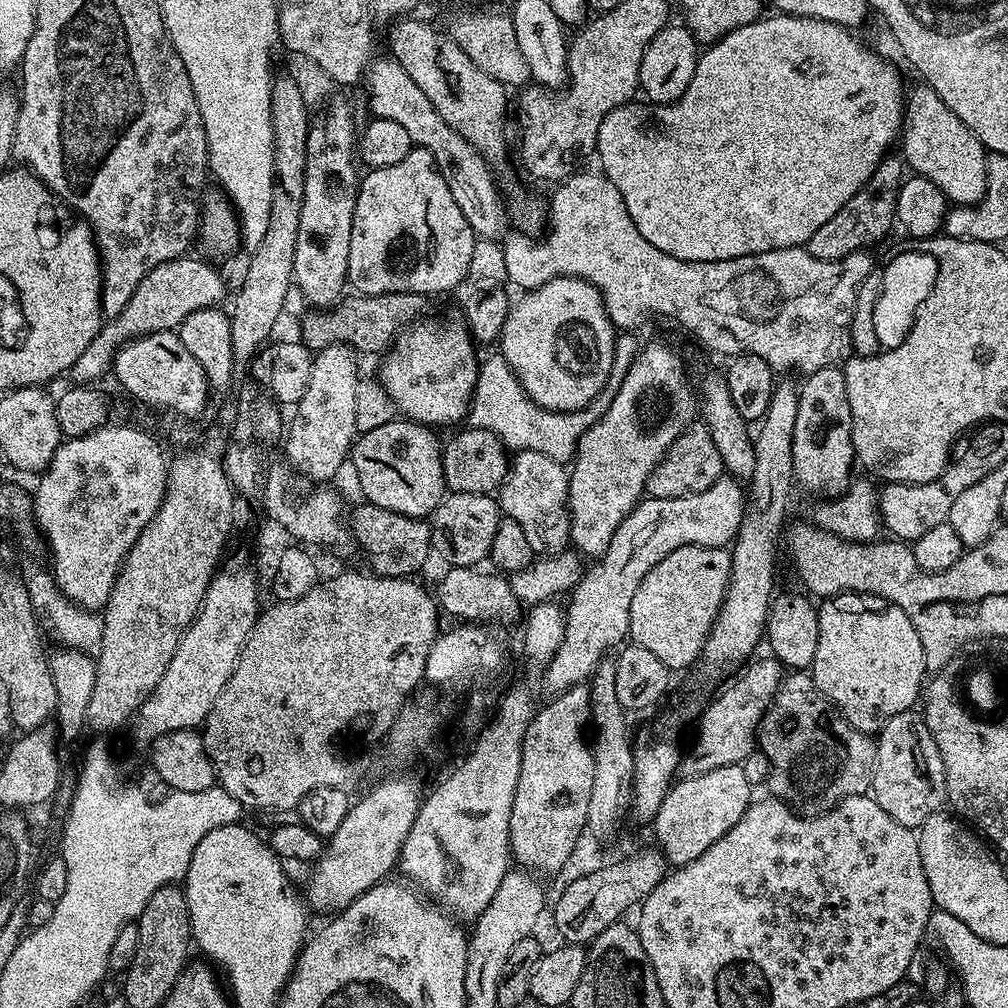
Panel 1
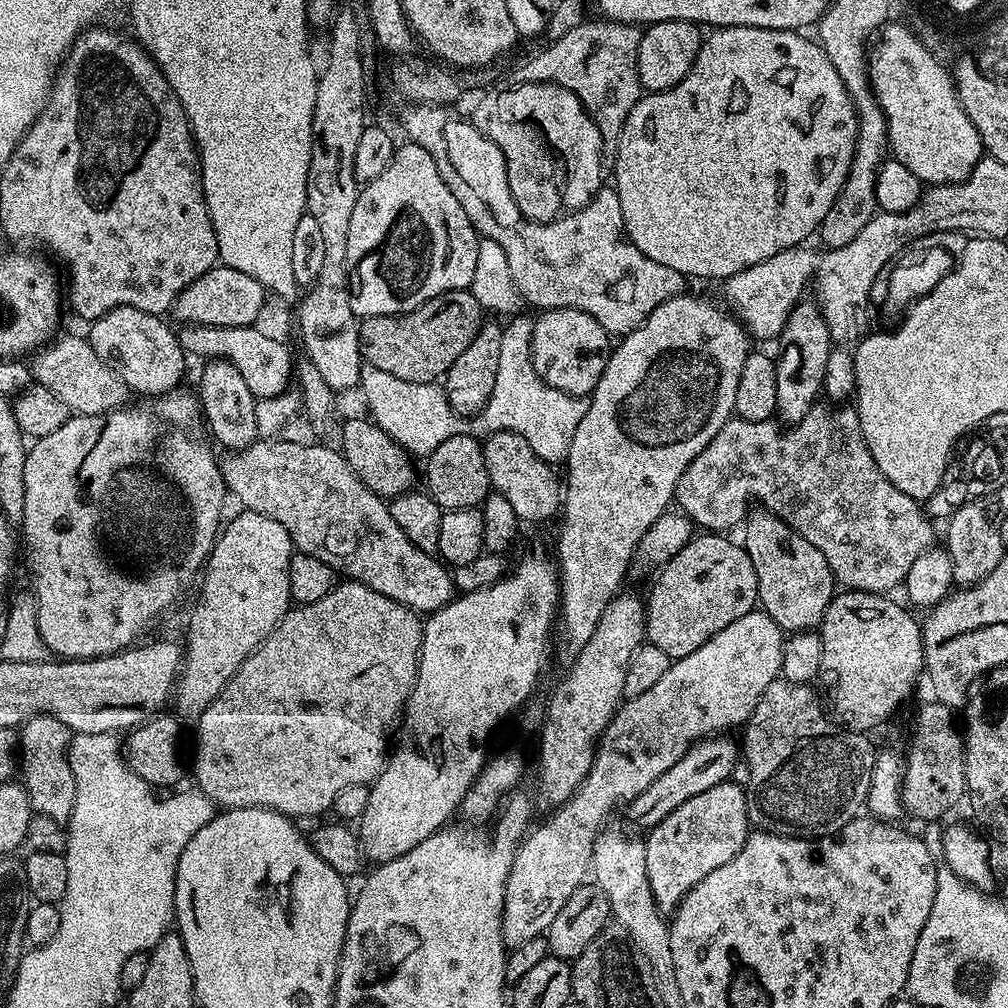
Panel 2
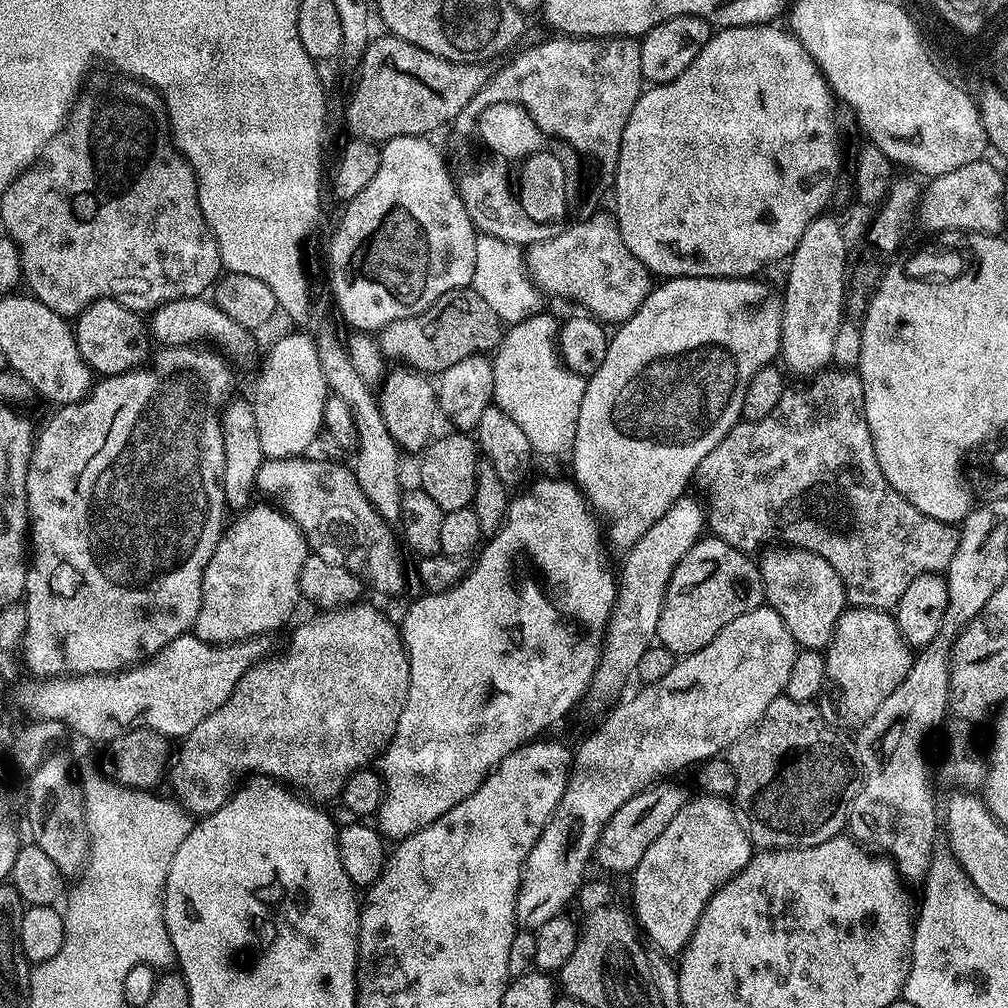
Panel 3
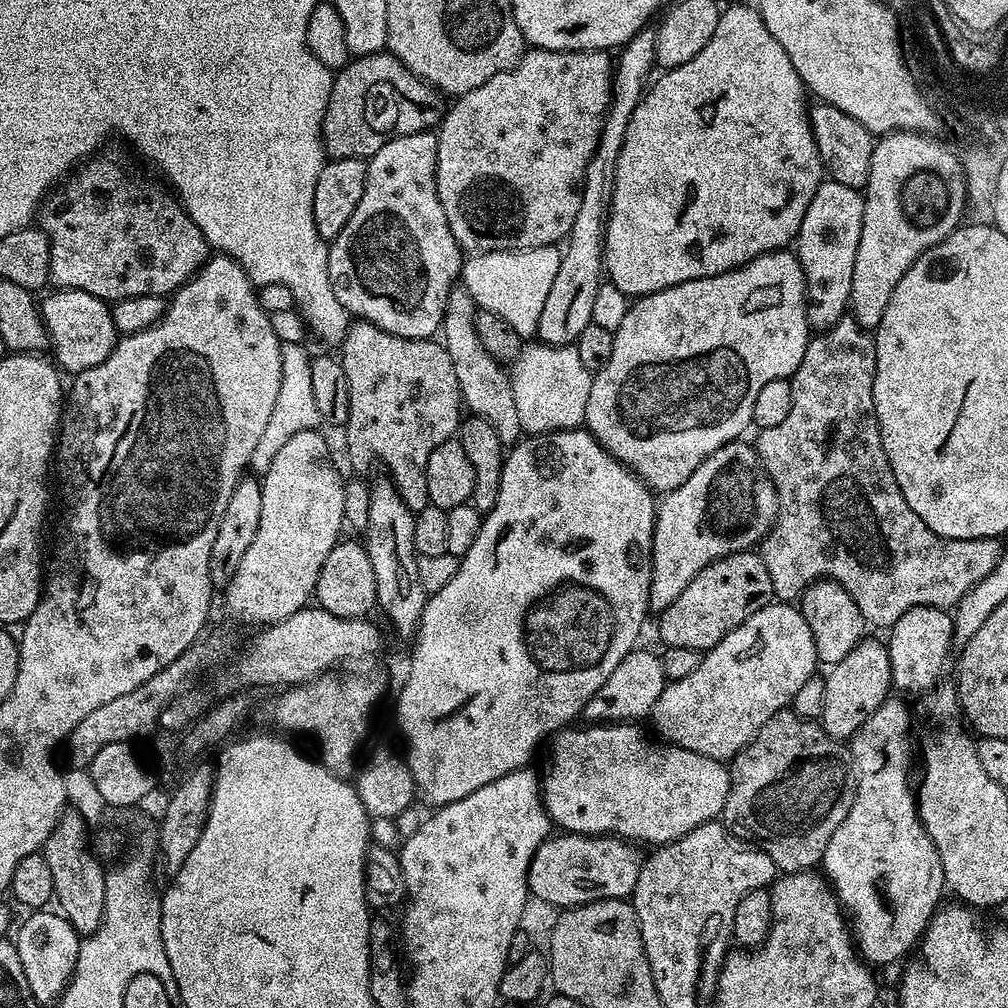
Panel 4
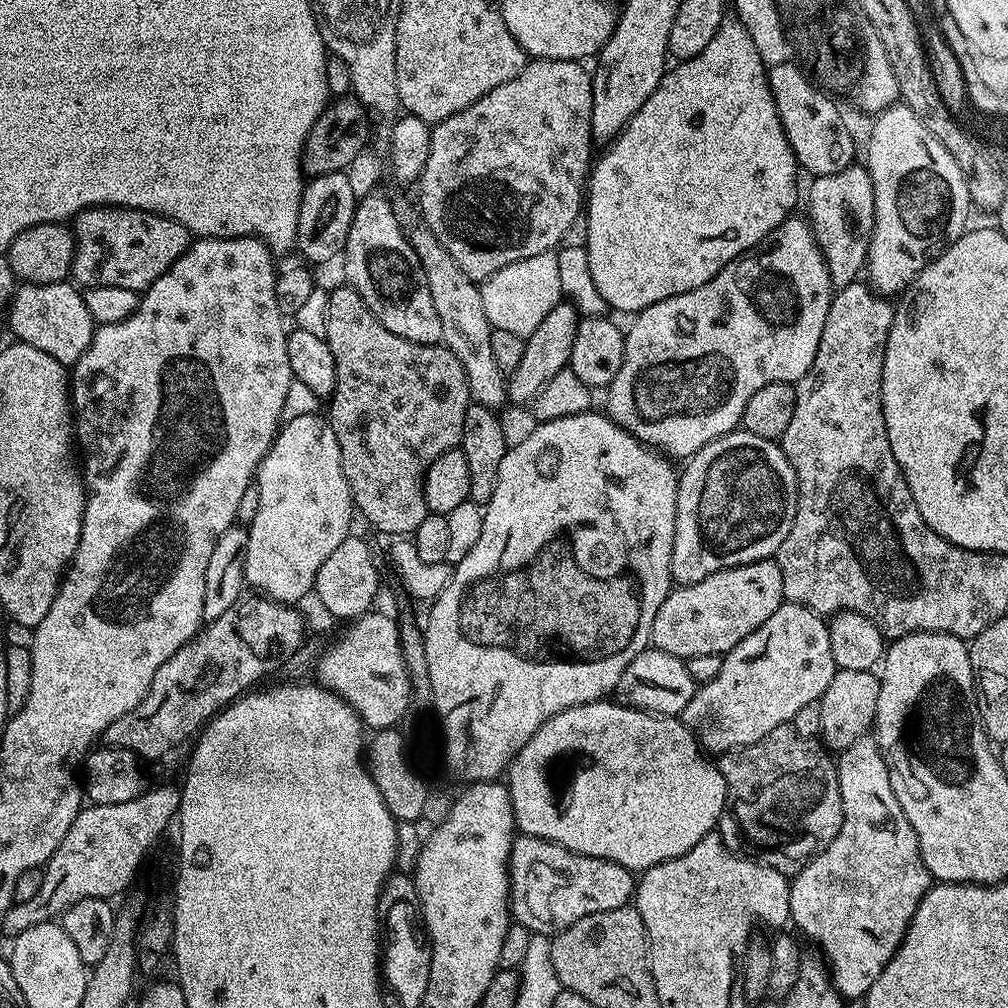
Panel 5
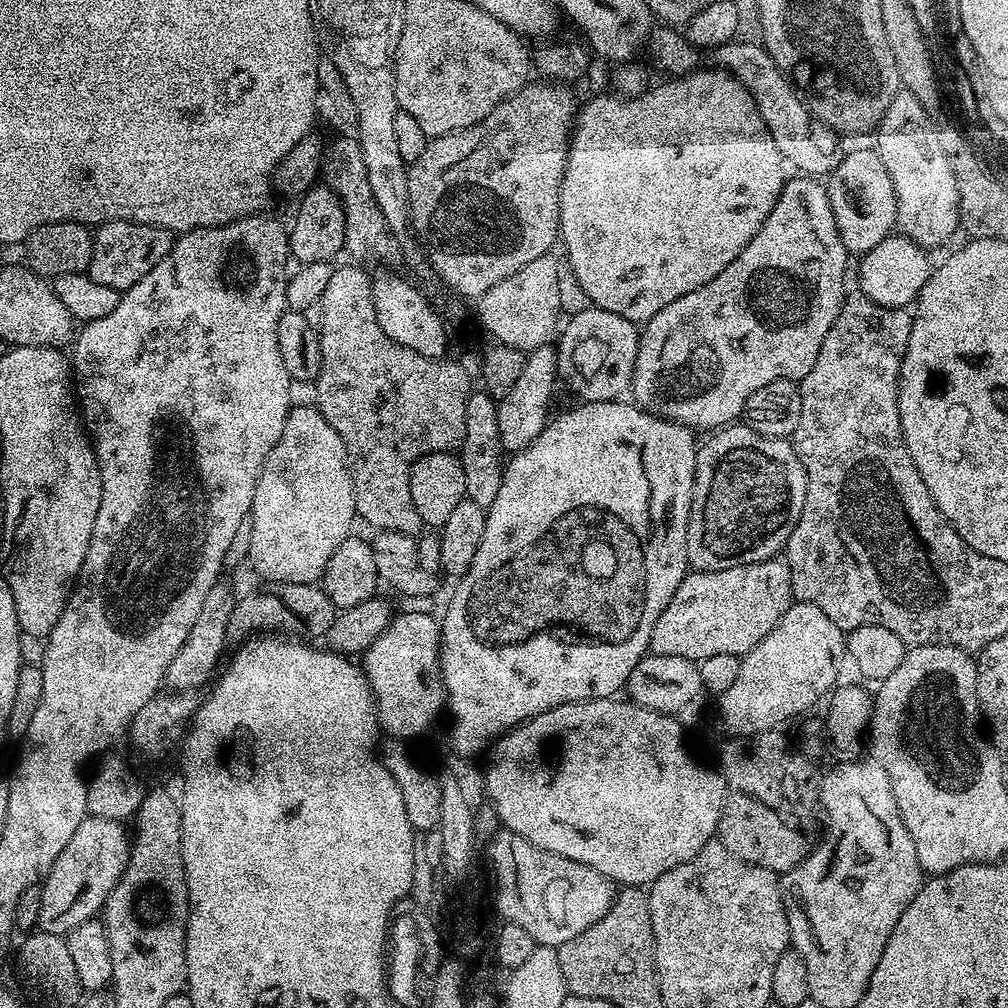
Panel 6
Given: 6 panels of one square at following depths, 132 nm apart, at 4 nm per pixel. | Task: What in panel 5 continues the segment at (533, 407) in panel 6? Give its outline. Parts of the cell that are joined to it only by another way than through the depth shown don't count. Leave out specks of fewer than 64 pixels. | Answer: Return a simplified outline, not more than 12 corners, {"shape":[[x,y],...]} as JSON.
{"shape":[[561,302],[526,337],[508,398],[531,405],[569,367],[582,316]]}

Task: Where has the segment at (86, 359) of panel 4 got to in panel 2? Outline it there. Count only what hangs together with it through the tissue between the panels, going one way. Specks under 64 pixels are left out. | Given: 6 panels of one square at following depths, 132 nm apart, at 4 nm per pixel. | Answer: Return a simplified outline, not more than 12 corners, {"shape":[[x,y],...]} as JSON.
{"shape":[[112,308],[86,337],[133,393],[181,387],[186,353],[160,316]]}

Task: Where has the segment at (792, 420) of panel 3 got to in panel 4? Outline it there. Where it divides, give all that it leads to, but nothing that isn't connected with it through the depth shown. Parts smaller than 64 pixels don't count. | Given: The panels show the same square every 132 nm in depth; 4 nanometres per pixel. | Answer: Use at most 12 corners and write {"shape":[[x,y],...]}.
{"shape":[[813,335],[754,447],[780,602],[835,580],[891,629],[952,610],[1001,541],[910,510],[882,446],[876,342]]}

